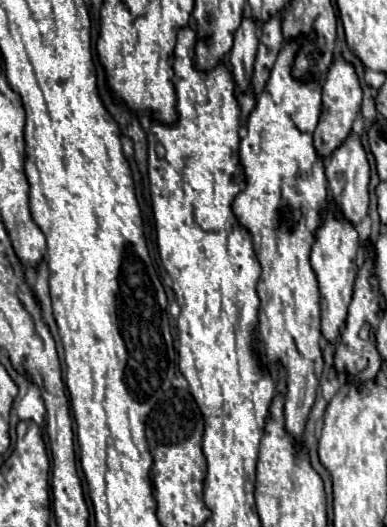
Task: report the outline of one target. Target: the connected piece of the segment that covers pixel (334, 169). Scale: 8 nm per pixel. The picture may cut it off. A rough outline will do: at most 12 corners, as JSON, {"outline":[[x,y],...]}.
{"outline":[[349,134],[325,168],[339,212],[353,224],[367,214],[369,160]]}

